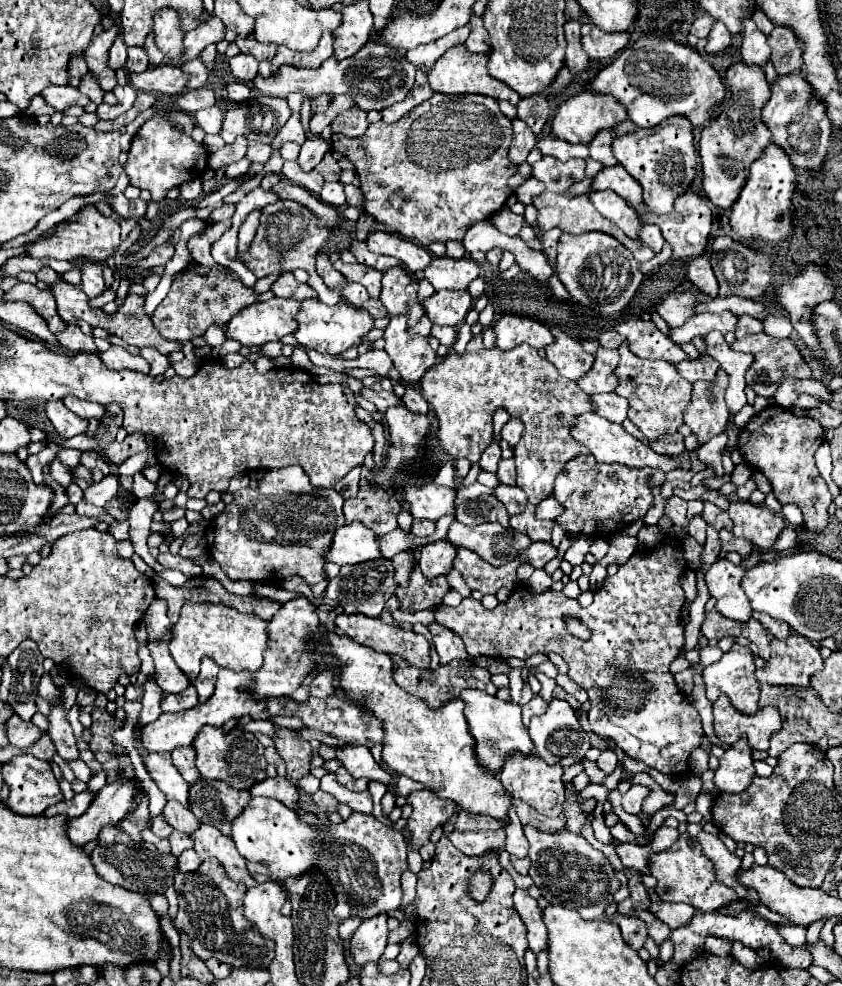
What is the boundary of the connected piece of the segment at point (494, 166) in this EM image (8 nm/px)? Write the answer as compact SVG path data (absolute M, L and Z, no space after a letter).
M432 94L432 98L416 106L416 110L410 110L400 122L374 122L360 138L348 138L342 134L334 134L332 138L334 150L342 152L356 168L362 184L360 190L364 192L364 210L374 216L376 222L392 228L390 232L398 232L398 236L416 240L422 246L462 240L472 224L490 220L510 198L506 182L516 174L516 166L508 160L512 122L500 112L494 98L480 94Z

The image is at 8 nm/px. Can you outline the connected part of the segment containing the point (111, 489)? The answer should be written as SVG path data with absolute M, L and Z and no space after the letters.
M108 474L104 480L84 490L84 502L94 506L104 506L116 496L116 490L118 490L118 476Z

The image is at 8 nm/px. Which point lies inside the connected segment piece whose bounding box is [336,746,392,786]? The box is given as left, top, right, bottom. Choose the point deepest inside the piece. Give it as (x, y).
(358, 761)

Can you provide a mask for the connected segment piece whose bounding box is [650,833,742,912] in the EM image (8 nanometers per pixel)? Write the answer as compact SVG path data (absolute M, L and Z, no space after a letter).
M688 833L681 834L678 841L664 852L654 854L650 858L650 864L652 864L650 874L658 880L656 894L664 902L684 902L702 912L716 912L720 908L730 906L732 902L742 900L732 888L718 882L714 864L702 854L700 846L696 844L696 839L690 837Z

